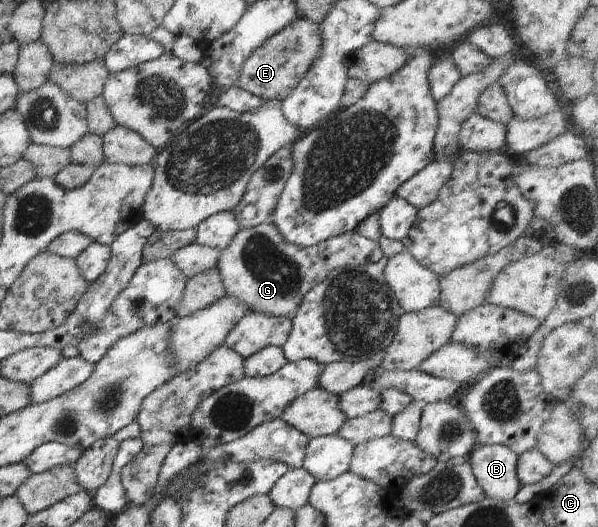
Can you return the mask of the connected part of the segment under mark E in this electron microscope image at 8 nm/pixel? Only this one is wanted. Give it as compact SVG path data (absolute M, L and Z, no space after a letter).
M308 19L293 20L286 28L267 38L244 61L235 86L261 99L283 101L316 60L321 47L320 27Z

